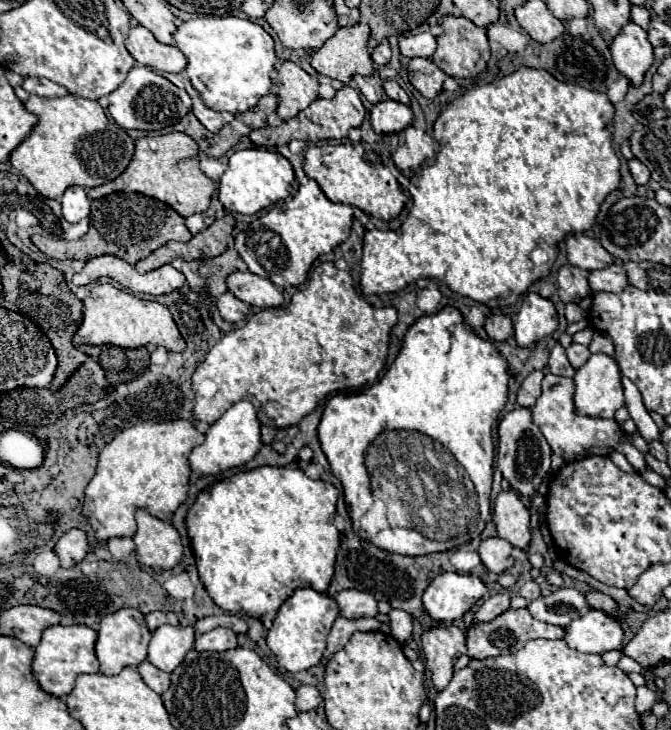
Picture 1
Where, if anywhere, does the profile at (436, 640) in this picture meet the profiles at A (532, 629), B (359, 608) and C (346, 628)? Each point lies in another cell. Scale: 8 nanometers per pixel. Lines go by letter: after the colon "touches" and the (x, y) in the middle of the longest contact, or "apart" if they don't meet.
A: touches (465, 643)
B: apart
C: apart

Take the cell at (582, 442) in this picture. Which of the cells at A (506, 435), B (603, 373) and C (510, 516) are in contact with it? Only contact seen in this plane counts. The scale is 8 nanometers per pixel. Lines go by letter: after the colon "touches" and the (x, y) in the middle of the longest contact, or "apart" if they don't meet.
A: touches (540, 432)
B: touches (584, 415)
C: apart

